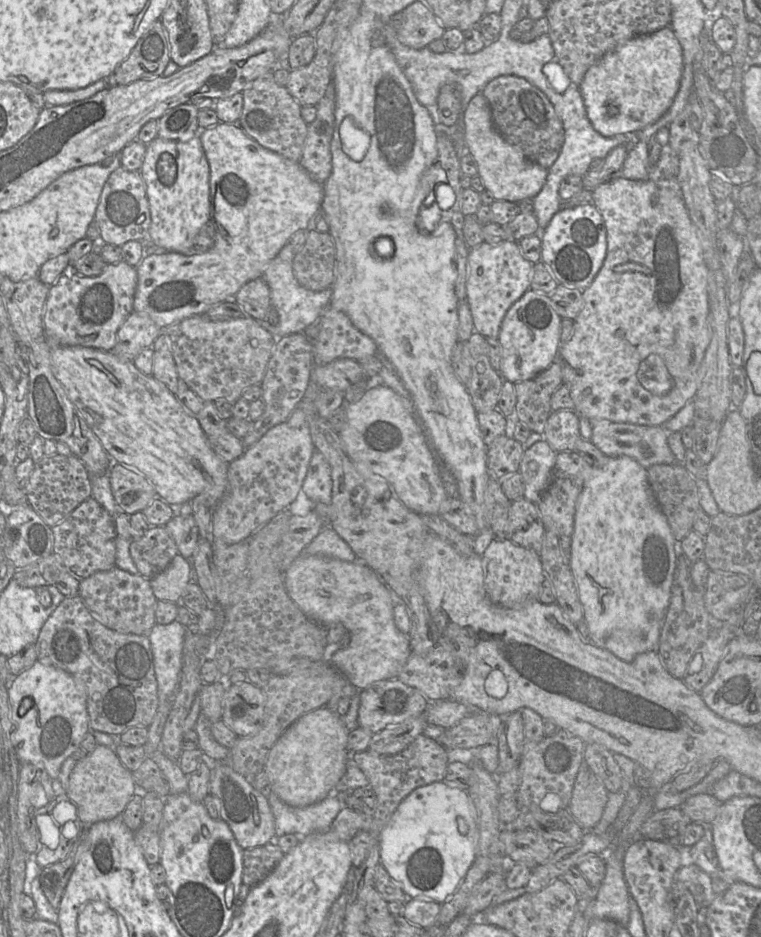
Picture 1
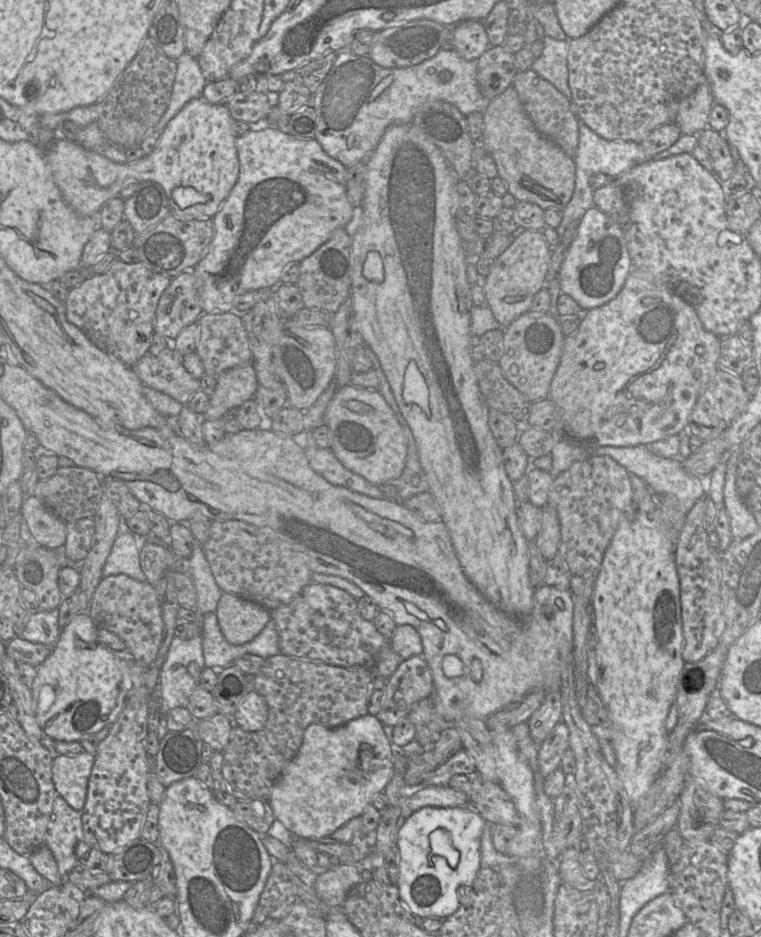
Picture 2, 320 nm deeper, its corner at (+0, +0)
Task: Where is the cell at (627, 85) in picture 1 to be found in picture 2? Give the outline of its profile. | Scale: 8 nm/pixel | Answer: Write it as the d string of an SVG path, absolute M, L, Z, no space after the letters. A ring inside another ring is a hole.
M704 80L690 96L680 102L675 124L680 128L683 134L697 135L700 131L708 127L708 115L714 103L709 83Z

